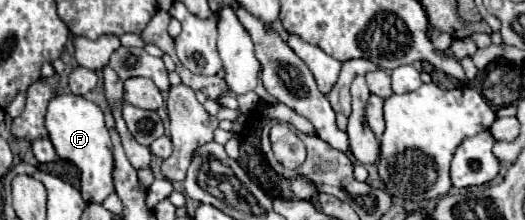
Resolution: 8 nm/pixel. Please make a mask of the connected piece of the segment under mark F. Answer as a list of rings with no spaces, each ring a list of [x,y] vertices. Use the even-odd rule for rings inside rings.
[[[57,94],[47,106],[45,128],[57,156],[67,158],[81,170],[81,196],[85,202],[101,204],[109,194],[115,192],[111,186],[111,140],[103,122],[103,112],[95,102],[75,94]]]

